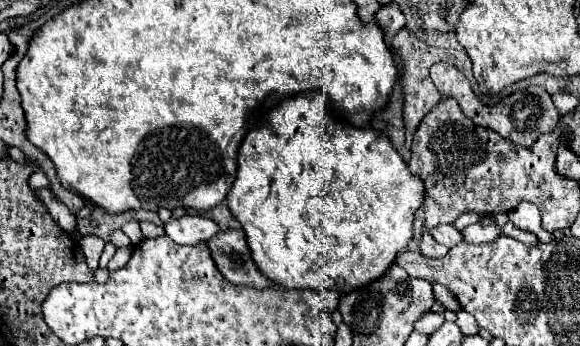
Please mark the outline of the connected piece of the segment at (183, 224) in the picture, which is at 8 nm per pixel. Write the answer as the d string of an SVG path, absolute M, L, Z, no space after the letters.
M185 215L165 223L165 233L179 245L195 245L211 239L219 231L219 225L207 217Z

